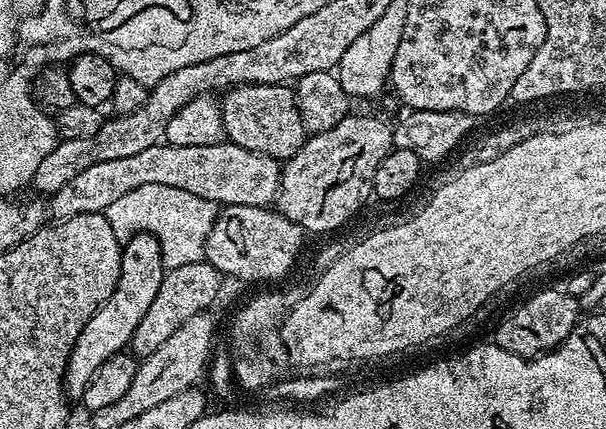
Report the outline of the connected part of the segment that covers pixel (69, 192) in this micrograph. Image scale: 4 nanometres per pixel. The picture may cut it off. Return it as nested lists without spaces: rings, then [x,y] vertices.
[[[158,143],[136,155],[127,155],[124,159],[107,159],[107,163],[95,163],[95,167],[87,167],[87,171],[75,175],[75,179],[63,183],[59,191],[51,194],[47,201],[47,213],[54,222],[66,221],[84,213],[104,213],[107,207],[111,207],[111,203],[115,203],[115,199],[147,183],[179,187],[208,201],[215,201],[221,207],[268,206],[281,187],[281,170],[282,166],[273,157],[247,151],[232,143],[203,147]]]

